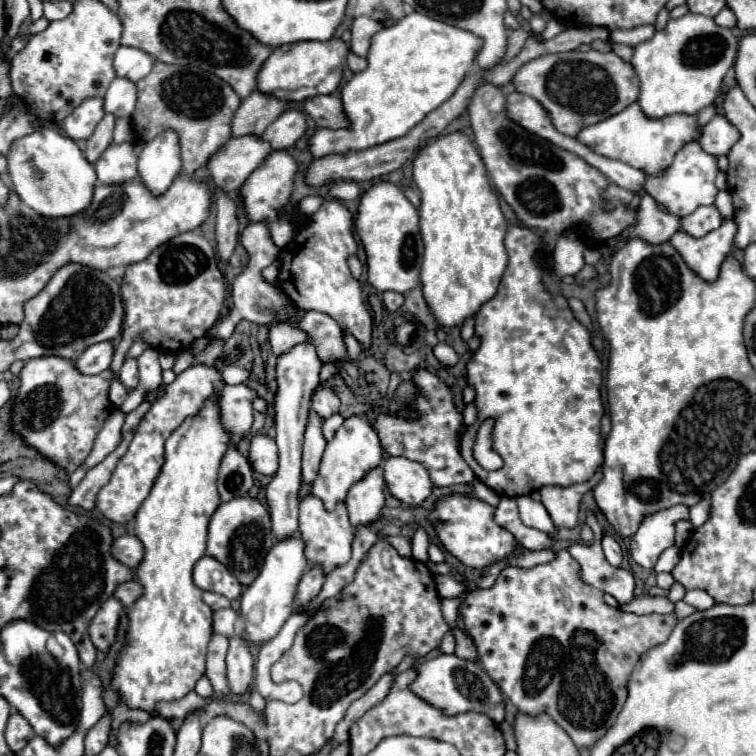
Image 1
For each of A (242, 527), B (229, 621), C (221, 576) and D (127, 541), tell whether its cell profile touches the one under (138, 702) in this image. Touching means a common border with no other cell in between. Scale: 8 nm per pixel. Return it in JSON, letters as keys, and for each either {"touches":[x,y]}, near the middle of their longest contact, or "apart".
{"A":{"touches":[207,527]},"B":{"touches":[211,623]},"C":{"touches":[192,573]},"D":{"touches":[142,546]}}

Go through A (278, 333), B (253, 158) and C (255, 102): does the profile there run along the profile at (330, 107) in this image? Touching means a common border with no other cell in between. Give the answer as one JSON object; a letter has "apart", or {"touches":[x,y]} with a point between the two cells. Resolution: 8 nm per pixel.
{"A":"apart","B":"apart","C":"apart"}

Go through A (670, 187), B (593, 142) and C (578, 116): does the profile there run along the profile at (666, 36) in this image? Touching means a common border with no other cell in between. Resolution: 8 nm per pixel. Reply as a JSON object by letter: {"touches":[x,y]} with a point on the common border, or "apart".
{"A":"apart","B":{"touches":[662,116]},"C":{"touches":[638,80]}}

